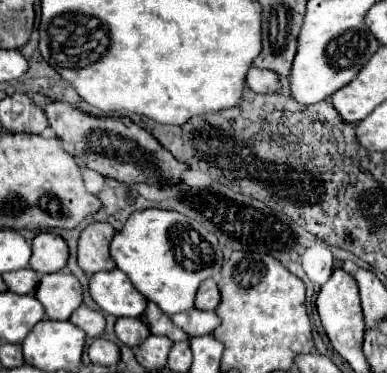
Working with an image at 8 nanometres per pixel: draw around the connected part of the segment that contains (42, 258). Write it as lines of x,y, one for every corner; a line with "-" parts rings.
40,232
32,240
32,258
30,268
38,274
58,272
66,266
68,260
68,246
66,242
52,232

